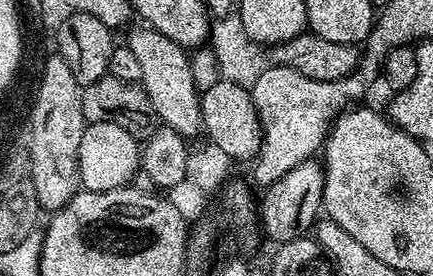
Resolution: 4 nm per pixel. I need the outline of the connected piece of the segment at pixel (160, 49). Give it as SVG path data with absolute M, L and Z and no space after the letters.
M146 25L138 26L132 26L126 32L128 35L125 46L133 49L137 62L141 64L139 83L153 105L154 118L162 126L176 131L178 135L192 137L191 135L196 134L198 136L203 125L199 108L201 93L193 85L193 69L188 52L181 45L177 45L177 41L169 41L165 33L154 31Z

